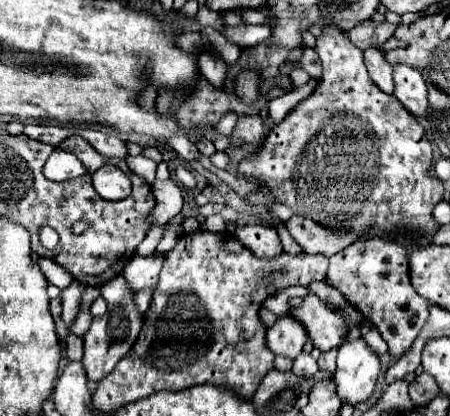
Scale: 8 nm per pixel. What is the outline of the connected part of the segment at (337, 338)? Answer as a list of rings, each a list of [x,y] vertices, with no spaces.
[[[314,293],[306,295],[304,303],[292,307],[290,313],[306,325],[312,343],[320,351],[338,349],[344,343],[346,335],[350,333],[350,323],[346,321],[346,317],[326,307]]]

